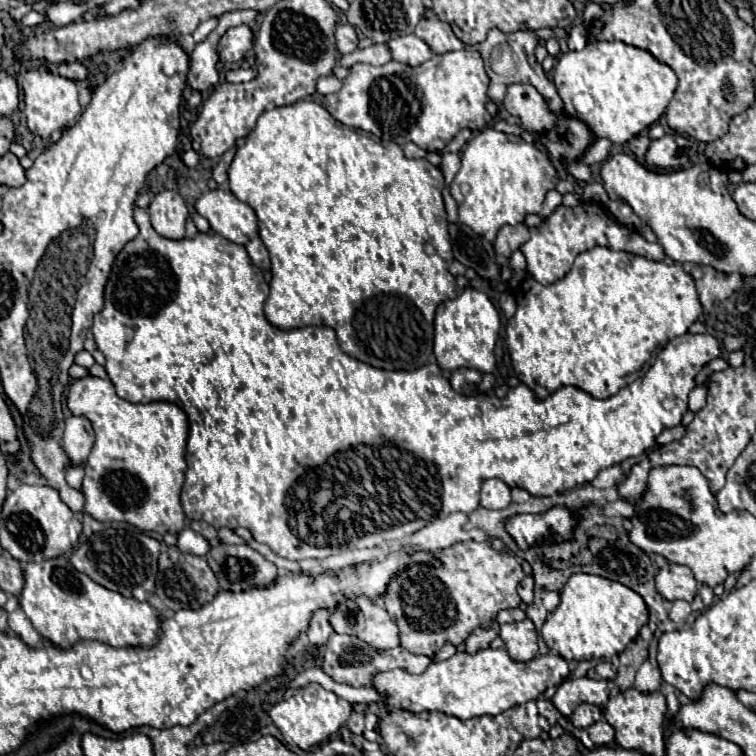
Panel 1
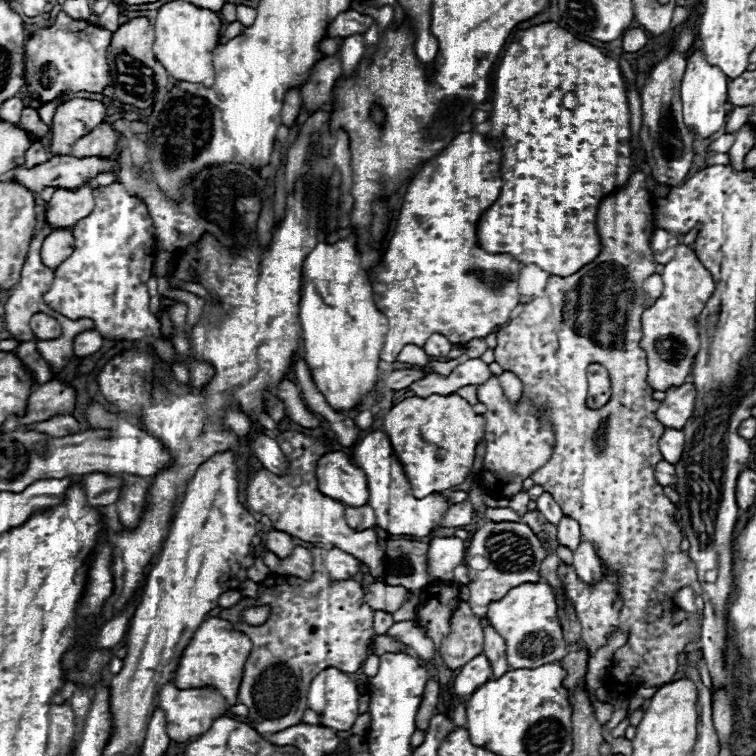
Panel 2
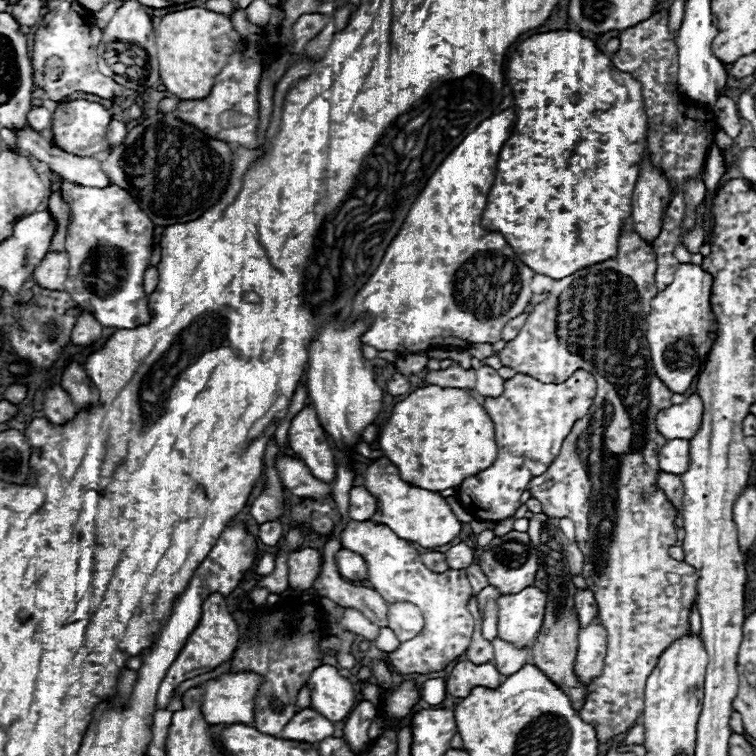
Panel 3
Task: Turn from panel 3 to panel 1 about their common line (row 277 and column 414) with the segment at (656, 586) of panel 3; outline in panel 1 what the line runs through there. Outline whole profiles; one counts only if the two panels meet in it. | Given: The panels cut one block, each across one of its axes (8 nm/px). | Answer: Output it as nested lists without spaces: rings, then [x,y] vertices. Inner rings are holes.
[[[460,542],[452,548],[436,552],[436,556],[442,560],[440,568],[436,566],[408,568],[388,586],[388,592],[384,596],[384,606],[388,614],[394,618],[396,626],[400,628],[400,644],[408,652],[422,656],[434,656],[438,650],[442,650],[446,642],[454,646],[462,644],[474,628],[490,628],[500,610],[518,608],[518,604],[522,602],[516,588],[524,578],[524,572],[516,556],[508,552],[496,552],[486,542]]]

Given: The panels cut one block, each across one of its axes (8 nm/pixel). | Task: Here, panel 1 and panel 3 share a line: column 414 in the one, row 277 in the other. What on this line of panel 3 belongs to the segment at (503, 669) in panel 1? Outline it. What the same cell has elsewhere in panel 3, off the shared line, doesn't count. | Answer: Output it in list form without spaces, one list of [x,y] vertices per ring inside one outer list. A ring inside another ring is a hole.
[[[678,264],[674,282],[652,300],[648,322],[648,346],[656,376],[676,394],[684,394],[694,376],[702,370],[716,332],[716,320],[710,306],[712,276],[696,264]]]

